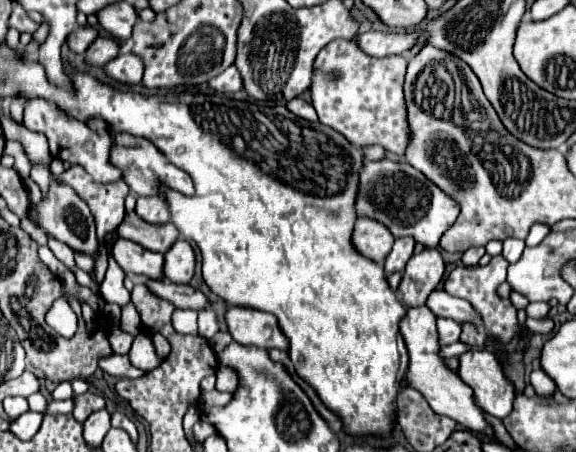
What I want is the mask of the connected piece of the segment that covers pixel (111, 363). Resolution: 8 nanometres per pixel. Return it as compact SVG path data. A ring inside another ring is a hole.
M114 354L110 358L102 358L100 368L112 376L118 376L118 378L140 378L140 376L144 376L142 370L138 370L130 364L126 354Z

